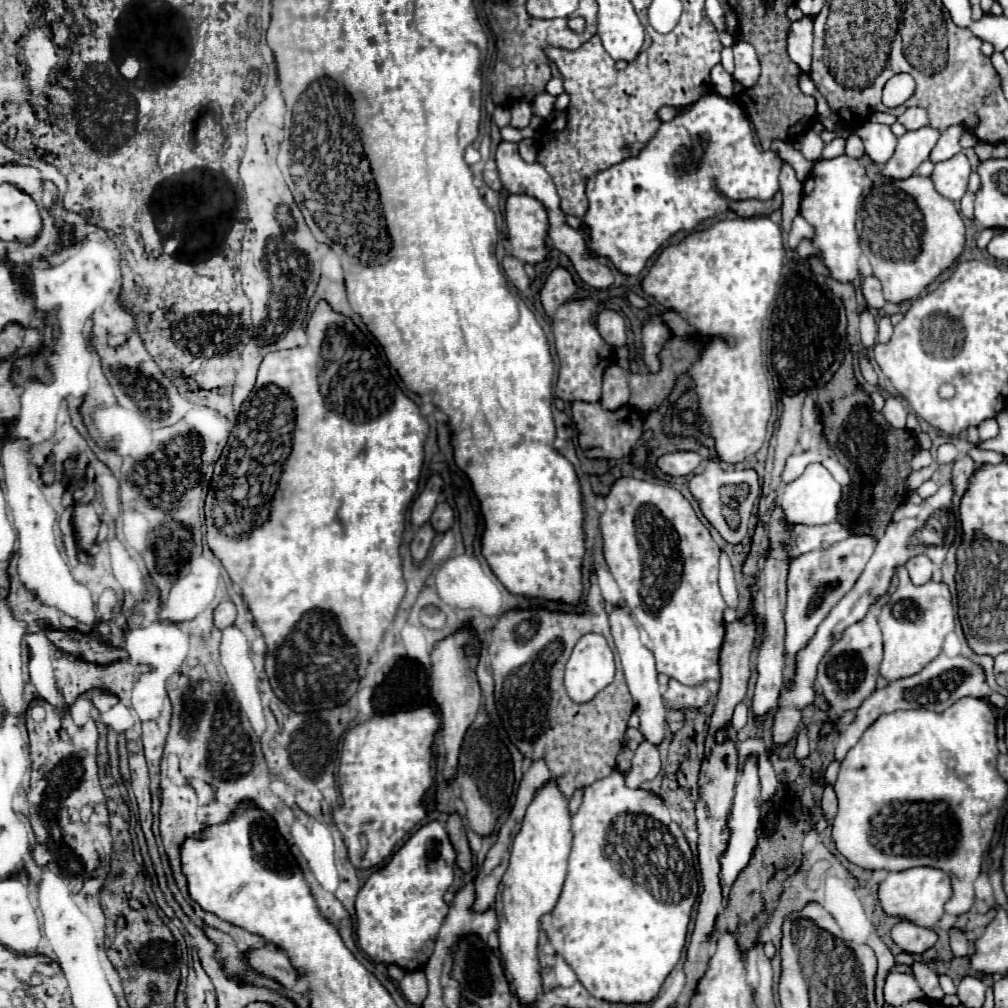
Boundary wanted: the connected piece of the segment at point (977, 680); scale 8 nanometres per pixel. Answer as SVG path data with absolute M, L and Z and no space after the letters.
M940 655L936 657L930 665L926 665L920 673L906 677L906 679L898 679L894 683L888 683L884 689L876 689L856 711L856 721L852 725L846 727L844 733L840 733L838 743L834 747L834 759L840 763L848 749L858 743L858 739L862 737L862 733L884 713L892 713L898 709L932 709L932 711L944 711L948 709L954 701L958 701L960 697L988 697L990 695L990 687L986 685L986 677L984 671L974 665L970 659L966 657L946 657Z

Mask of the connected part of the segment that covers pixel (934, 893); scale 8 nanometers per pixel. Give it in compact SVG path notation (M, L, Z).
M914 867L900 873L888 873L888 877L878 887L882 911L898 919L910 919L910 923L918 923L918 927L936 925L944 915L944 903L950 899L950 895L952 895L950 877L940 869L932 867Z

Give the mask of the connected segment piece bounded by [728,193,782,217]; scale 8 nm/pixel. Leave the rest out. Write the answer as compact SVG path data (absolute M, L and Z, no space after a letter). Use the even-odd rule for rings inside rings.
M776 193L770 201L728 201L728 207L738 215L738 217L762 217L770 215L782 205L782 195Z

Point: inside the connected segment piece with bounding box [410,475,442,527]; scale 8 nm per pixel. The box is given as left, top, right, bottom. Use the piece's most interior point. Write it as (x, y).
(422, 508)

